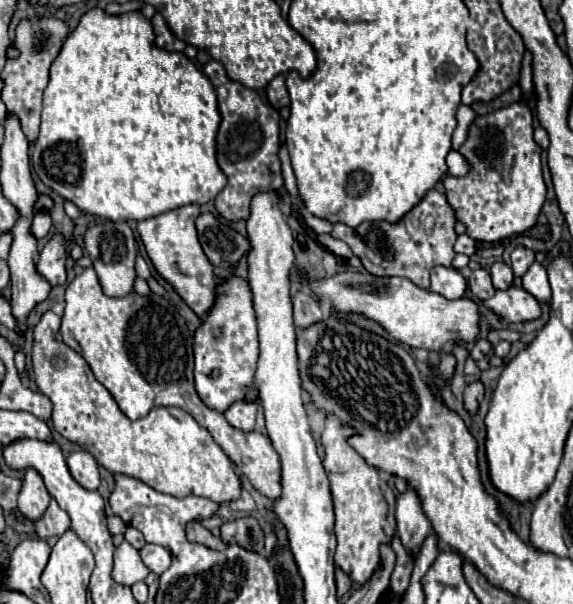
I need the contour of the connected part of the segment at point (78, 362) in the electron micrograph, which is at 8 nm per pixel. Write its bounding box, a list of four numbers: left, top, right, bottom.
[31,310,241,504]

